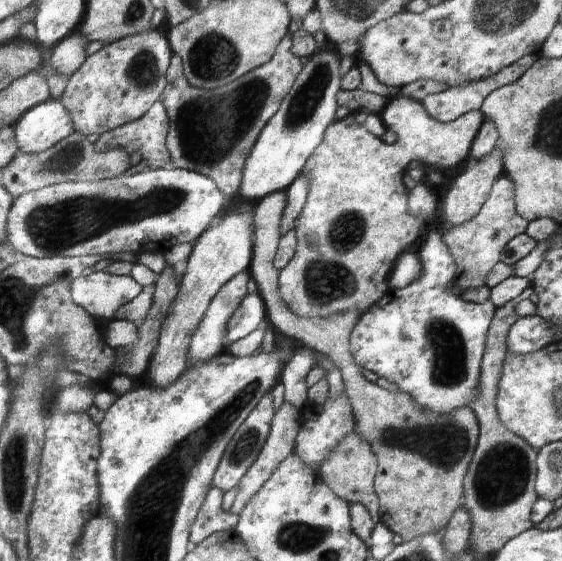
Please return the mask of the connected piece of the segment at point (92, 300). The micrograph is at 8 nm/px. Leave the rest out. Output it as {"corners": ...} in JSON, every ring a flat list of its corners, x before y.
{"corners":[[106,269,81,276,71,285,73,299,92,315,116,319,117,311,143,293,144,287,132,275,117,275]]}

